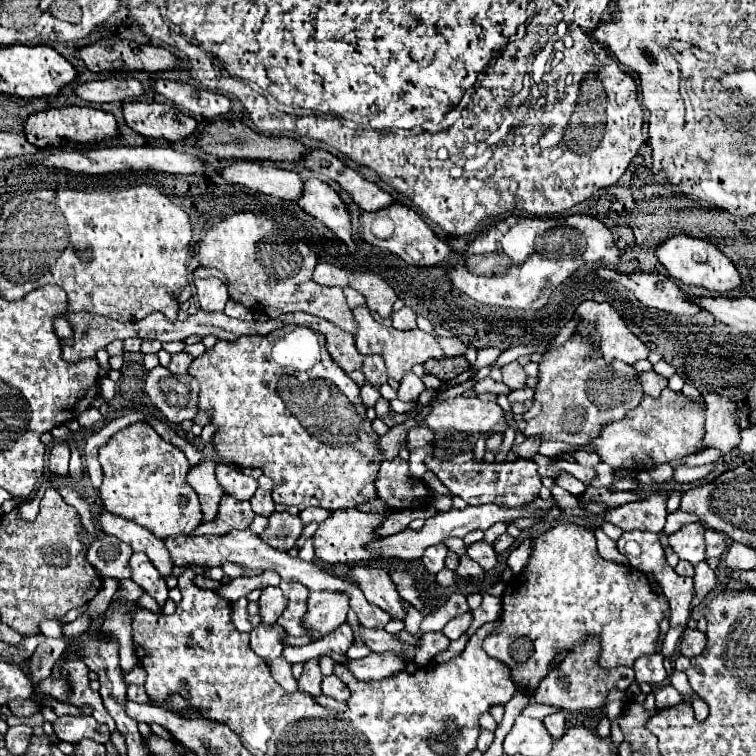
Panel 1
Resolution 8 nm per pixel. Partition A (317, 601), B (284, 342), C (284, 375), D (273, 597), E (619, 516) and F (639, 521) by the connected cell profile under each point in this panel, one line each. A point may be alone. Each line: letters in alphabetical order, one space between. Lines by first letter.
A
B C
D
E F

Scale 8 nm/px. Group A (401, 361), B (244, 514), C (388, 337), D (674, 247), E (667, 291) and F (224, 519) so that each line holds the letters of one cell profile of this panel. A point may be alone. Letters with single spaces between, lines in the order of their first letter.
A C
B F
D
E

